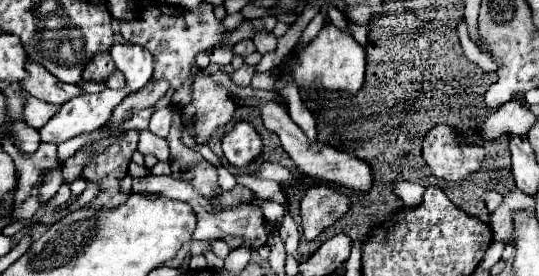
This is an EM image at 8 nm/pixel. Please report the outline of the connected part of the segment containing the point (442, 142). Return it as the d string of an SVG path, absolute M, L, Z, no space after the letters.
M436 125L424 137L422 157L437 178L457 181L478 171L484 149L472 143L460 143L450 127Z

